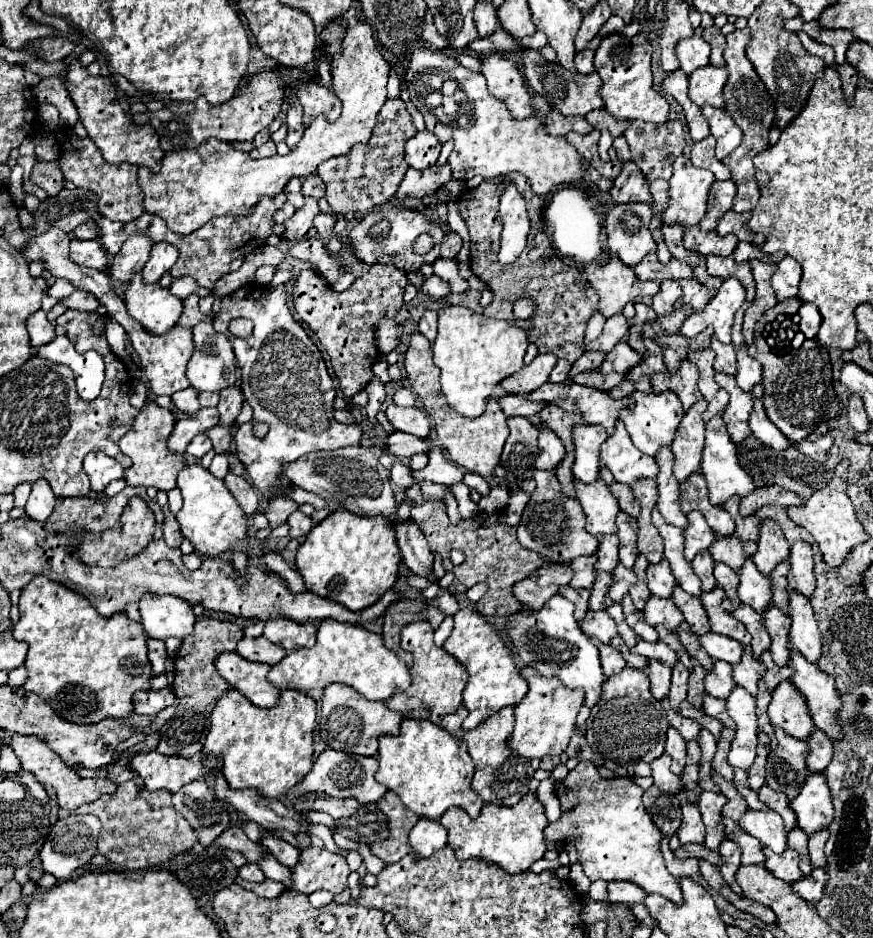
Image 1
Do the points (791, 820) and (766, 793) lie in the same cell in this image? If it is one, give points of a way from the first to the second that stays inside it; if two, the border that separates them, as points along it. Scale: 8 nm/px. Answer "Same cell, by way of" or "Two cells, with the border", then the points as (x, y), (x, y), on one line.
Same cell, by way of (777, 806)

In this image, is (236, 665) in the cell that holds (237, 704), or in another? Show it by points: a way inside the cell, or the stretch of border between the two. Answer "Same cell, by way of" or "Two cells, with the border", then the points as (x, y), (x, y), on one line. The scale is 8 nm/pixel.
Two cells, with the border (234, 689), (238, 689), (257, 707), (265, 709), (277, 706), (281, 690)

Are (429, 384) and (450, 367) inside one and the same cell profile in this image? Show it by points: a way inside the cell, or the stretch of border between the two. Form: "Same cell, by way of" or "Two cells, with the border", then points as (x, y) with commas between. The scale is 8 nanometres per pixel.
Two cells, with the border (432, 344), (433, 361), (440, 369), (441, 389), (447, 398), (448, 404), (457, 413), (469, 419), (481, 418), (486, 411), (489, 399), (494, 398)

